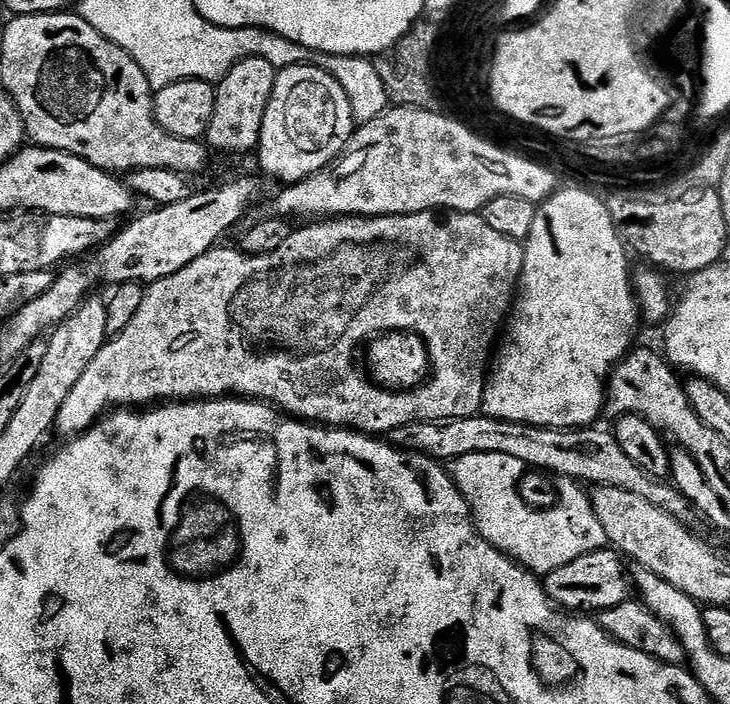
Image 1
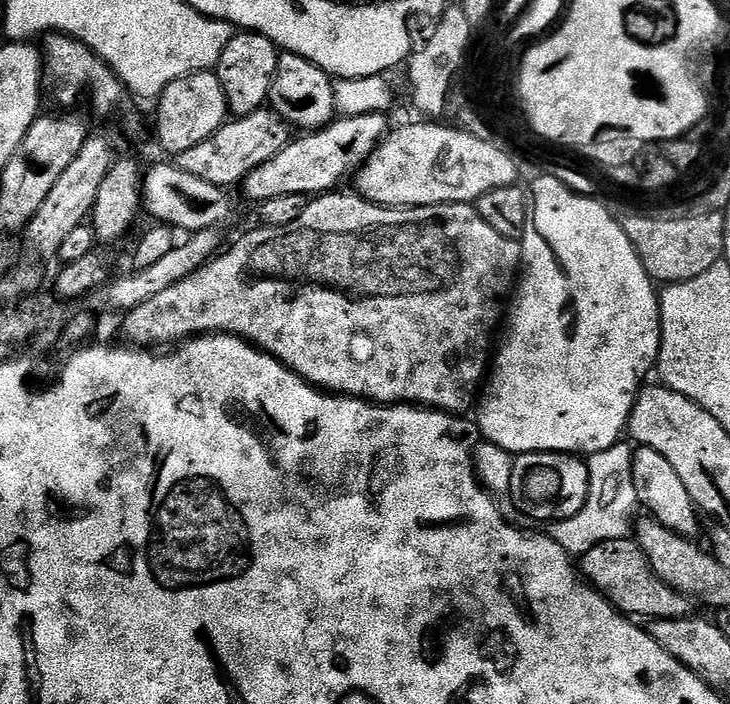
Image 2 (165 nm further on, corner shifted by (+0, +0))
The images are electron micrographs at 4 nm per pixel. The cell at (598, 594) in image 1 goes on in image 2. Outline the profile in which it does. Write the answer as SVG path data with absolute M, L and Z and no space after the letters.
M632 538L602 542L594 546L594 550L586 550L586 554L579 557L578 572L605 600L612 603L617 612L622 612L629 618L645 616L645 621L648 622L673 620L689 615L694 608L689 597L666 586L666 582L662 582L662 578L654 574L646 554Z

